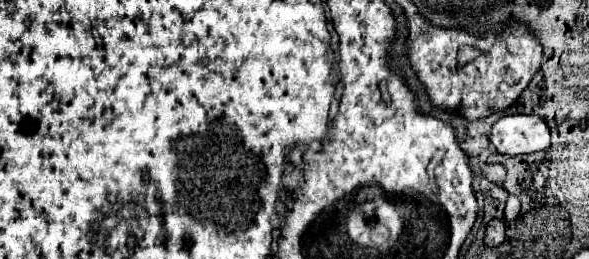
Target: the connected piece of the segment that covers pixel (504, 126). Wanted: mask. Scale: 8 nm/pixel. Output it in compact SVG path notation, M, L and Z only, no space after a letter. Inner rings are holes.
M503 116L489 132L489 142L499 154L523 156L543 152L551 146L549 128L539 116Z

